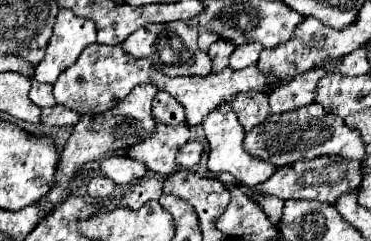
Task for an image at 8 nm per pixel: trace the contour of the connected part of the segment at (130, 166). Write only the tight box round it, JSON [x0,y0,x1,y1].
[101,155,147,185]

